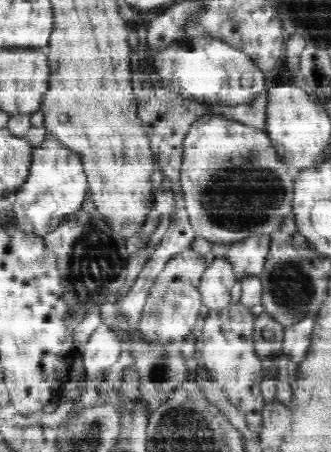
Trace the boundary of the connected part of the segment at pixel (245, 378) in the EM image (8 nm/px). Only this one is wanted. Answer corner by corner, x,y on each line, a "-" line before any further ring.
241,304
228,305
220,312
210,311
204,319
202,334
195,340
197,350
202,353
205,369
222,386
230,403
244,412
249,427
260,436
262,411
265,402
260,389
264,371
254,345
255,318
250,308

